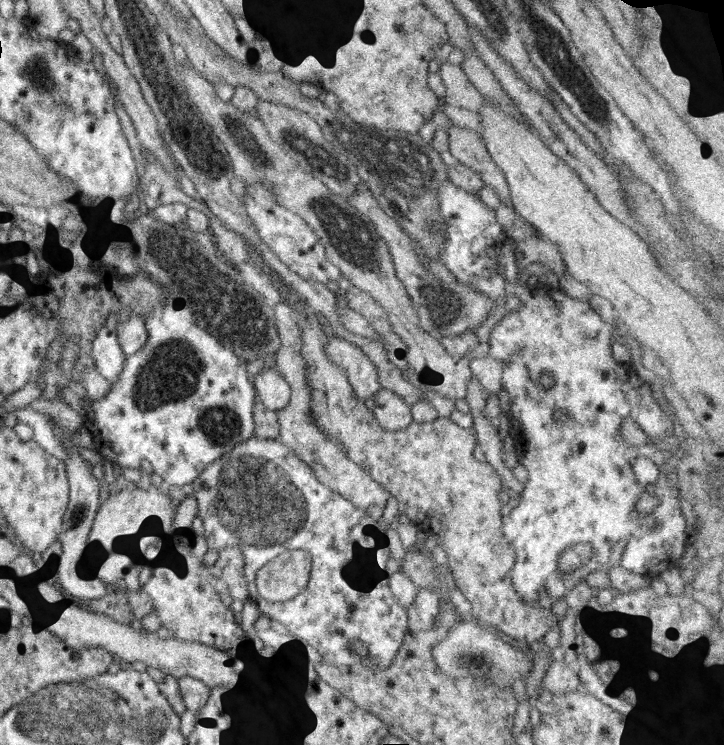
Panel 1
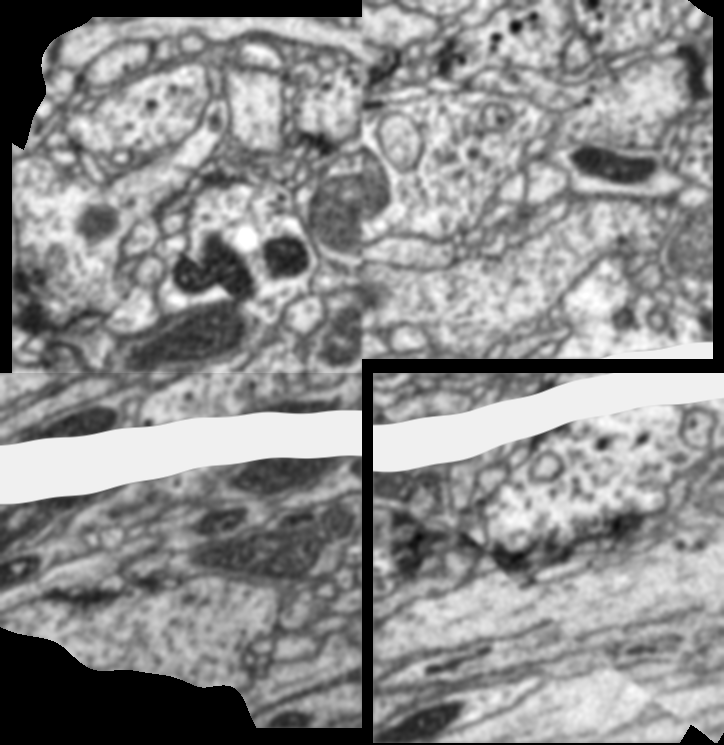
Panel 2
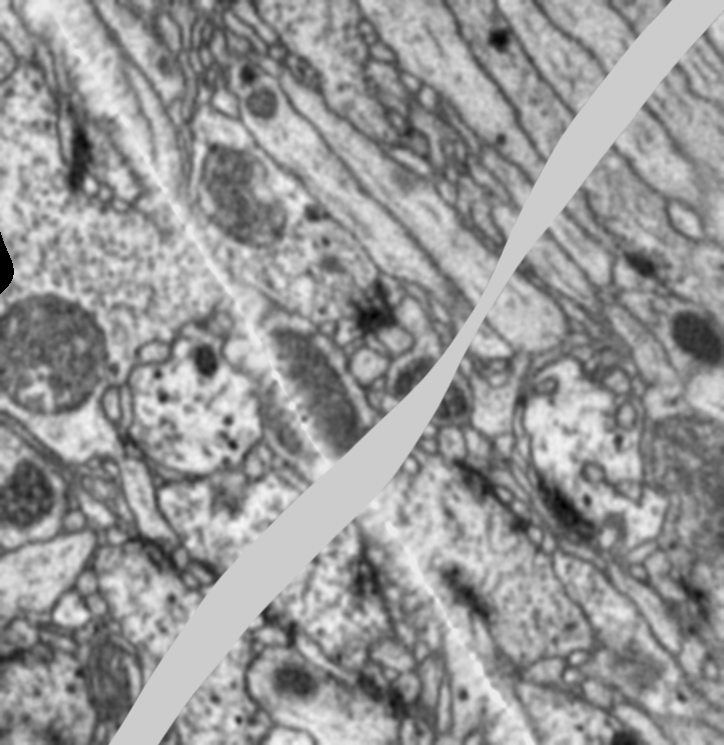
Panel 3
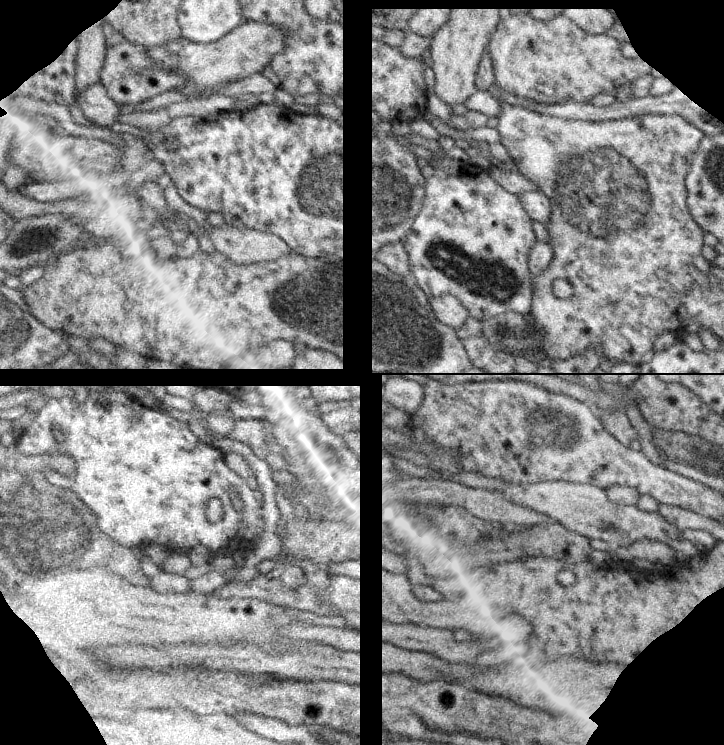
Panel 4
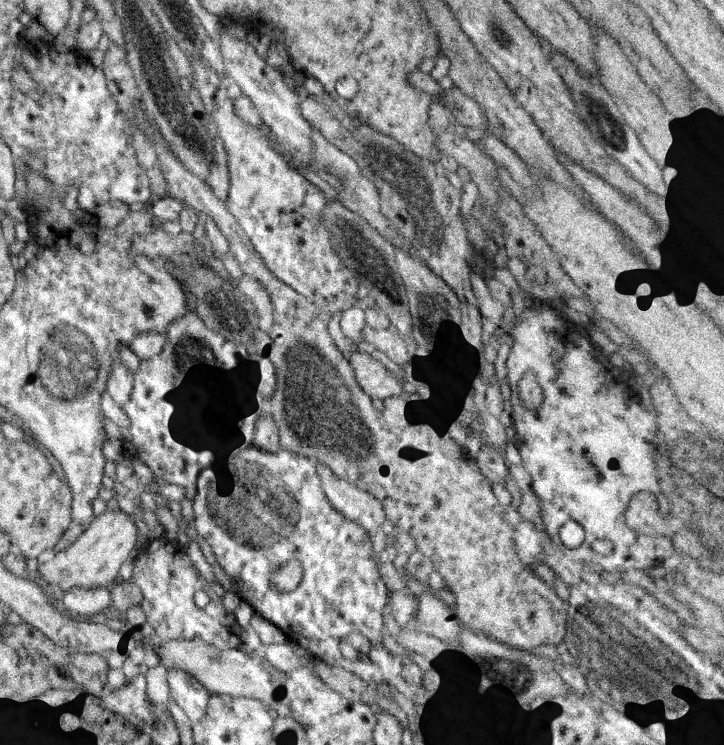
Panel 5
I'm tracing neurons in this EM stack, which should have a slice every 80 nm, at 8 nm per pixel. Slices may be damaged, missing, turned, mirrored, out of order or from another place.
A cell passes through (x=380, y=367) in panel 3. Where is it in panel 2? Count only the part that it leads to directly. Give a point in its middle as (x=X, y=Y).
(x=366, y=347)

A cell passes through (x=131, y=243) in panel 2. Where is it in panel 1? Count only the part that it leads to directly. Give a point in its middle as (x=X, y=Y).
(x=109, y=357)

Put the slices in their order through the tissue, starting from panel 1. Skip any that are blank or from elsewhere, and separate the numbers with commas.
1, 2, 5, 4, 3

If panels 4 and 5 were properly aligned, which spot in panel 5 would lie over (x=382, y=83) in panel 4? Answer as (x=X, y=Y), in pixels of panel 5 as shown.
(x=165, y=586)

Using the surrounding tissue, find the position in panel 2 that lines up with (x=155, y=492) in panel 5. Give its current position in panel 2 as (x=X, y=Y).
(x=267, y=168)

